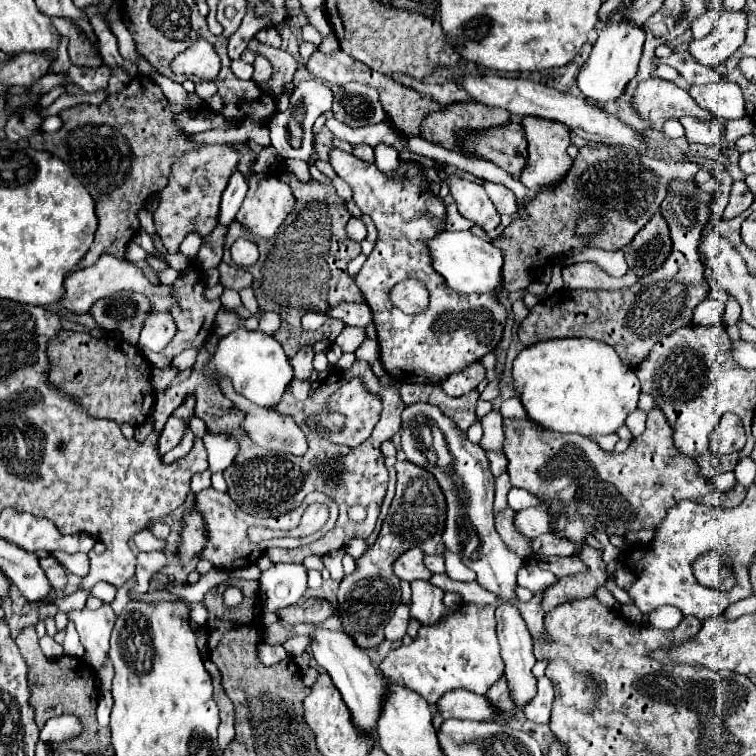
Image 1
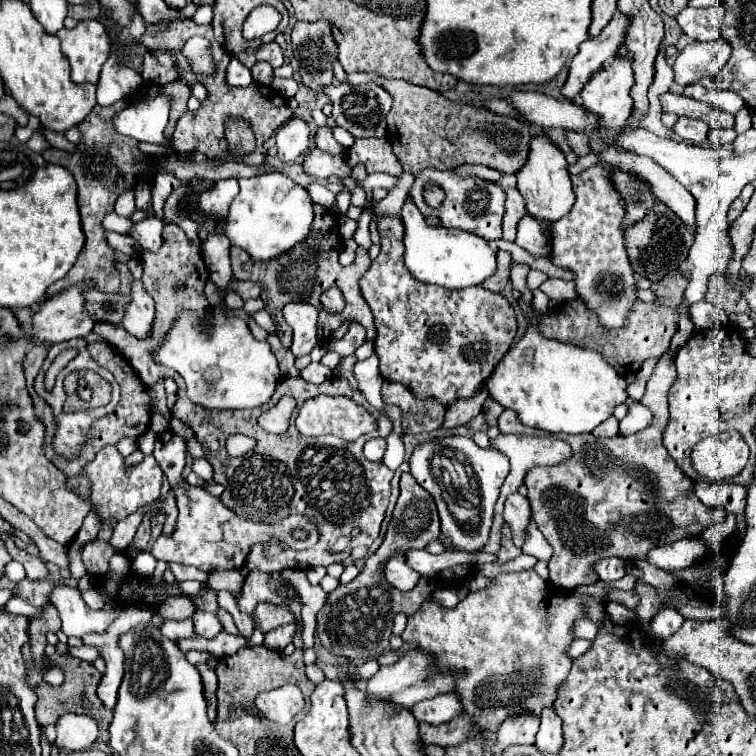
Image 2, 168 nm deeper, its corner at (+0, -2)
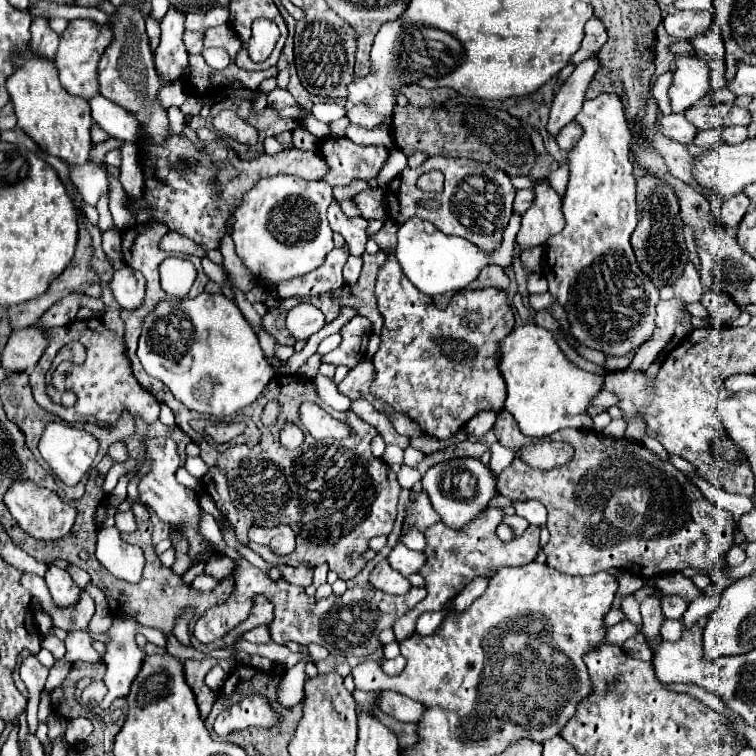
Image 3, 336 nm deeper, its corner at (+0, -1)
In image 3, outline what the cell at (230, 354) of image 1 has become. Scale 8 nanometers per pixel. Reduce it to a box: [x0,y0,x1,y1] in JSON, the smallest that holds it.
[138,293,274,417]

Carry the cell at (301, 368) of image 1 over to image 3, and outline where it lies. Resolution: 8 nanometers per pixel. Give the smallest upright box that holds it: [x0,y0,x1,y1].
[286,301,326,341]

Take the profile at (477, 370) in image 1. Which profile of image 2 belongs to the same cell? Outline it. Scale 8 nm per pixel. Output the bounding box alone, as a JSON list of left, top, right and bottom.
[444,386,488,428]

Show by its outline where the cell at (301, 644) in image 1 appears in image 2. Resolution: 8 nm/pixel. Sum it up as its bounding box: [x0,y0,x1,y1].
[282,570,330,650]

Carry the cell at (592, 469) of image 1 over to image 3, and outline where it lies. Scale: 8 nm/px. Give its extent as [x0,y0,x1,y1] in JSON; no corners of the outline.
[494,411,736,591]

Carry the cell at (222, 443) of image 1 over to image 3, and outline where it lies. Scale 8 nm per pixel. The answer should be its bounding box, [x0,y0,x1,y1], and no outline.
[184,457,208,479]

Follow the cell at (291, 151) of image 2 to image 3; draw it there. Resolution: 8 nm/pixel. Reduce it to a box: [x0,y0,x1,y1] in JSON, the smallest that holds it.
[234,175,334,287]

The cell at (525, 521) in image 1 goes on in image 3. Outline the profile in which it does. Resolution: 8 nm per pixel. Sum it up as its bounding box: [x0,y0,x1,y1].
[502,515,528,537]

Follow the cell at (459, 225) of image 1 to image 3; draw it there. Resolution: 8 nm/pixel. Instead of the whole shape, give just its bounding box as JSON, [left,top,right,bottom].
[318,137,388,187]

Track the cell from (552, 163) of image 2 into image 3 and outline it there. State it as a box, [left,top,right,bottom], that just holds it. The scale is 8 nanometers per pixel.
[516,181,564,253]

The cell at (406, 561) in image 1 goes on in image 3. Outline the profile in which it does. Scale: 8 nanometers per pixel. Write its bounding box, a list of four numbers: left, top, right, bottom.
[368,559,412,595]

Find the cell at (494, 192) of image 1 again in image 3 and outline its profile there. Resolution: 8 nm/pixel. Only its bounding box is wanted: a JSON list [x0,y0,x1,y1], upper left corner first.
[514,189,534,213]

